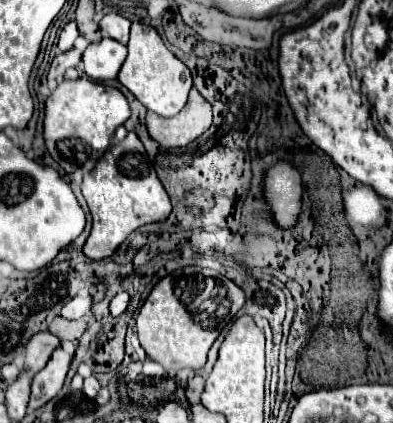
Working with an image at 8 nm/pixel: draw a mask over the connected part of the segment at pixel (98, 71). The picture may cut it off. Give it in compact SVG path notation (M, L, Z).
M104 37L100 43L88 45L82 55L86 75L98 81L116 79L124 59L126 59L126 45L110 37Z

